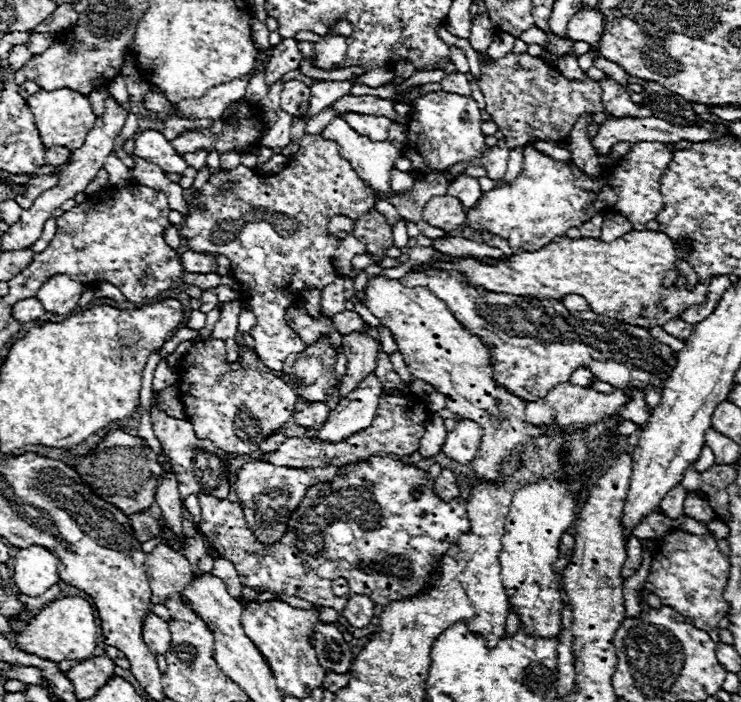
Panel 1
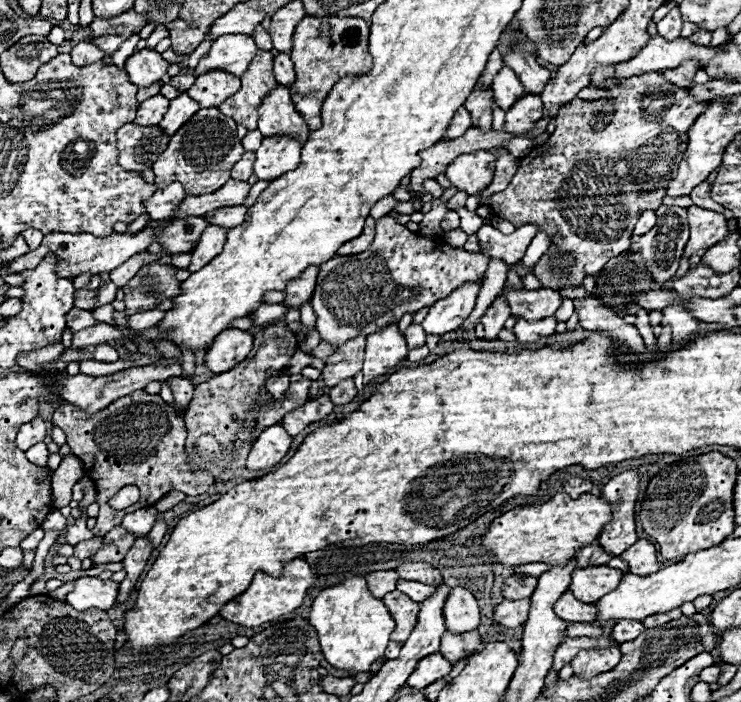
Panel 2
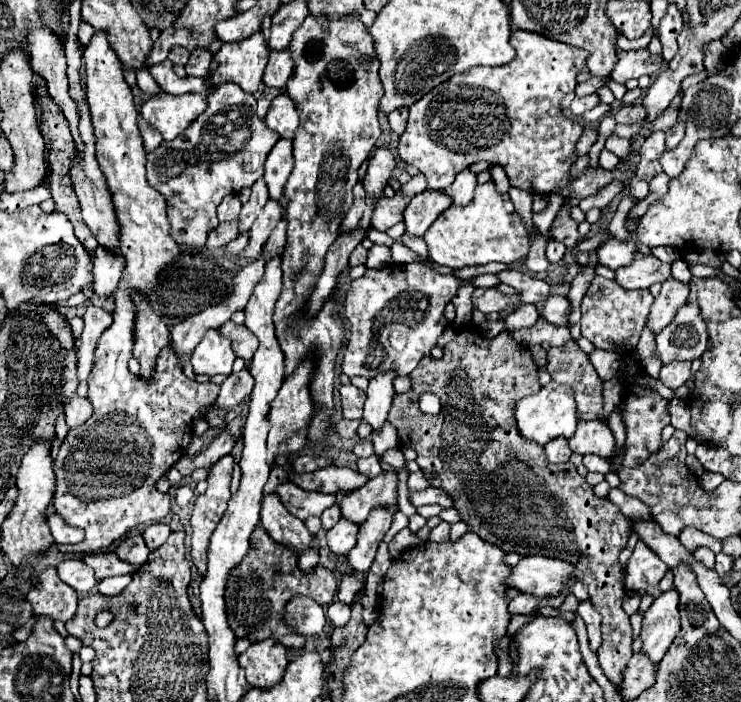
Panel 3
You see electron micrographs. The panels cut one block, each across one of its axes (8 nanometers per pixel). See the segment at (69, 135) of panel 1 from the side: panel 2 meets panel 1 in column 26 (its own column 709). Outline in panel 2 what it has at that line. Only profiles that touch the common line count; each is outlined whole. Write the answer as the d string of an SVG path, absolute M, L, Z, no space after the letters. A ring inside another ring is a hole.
M614 64L594 68L590 74L590 86L604 86L610 98L598 102L574 98L574 102L564 106L562 116L554 120L556 130L548 142L534 148L526 158L520 160L518 172L504 192L488 198L488 206L498 218L512 222L516 228L524 224L536 224L552 238L554 248L542 256L534 272L544 288L558 290L558 286L564 284L582 284L584 276L598 274L610 258L616 258L628 250L638 216L644 210L656 210L662 204L666 186L674 178L678 162L688 146L688 136L660 134L666 130L686 134L694 120L706 112L710 104L710 100L696 100L690 90L670 86L670 82L662 78L662 72L646 72L626 78L618 84L606 82L614 78L614 72Z

